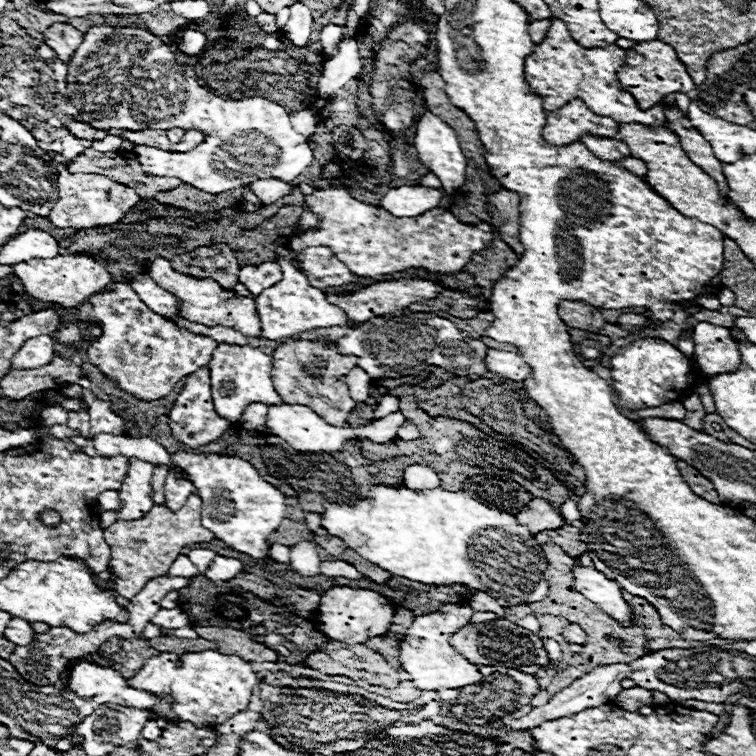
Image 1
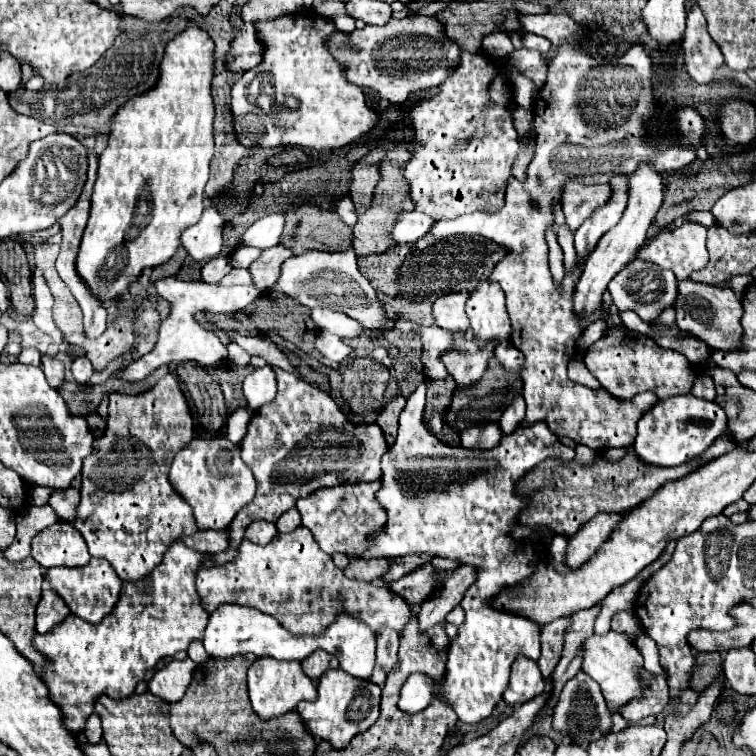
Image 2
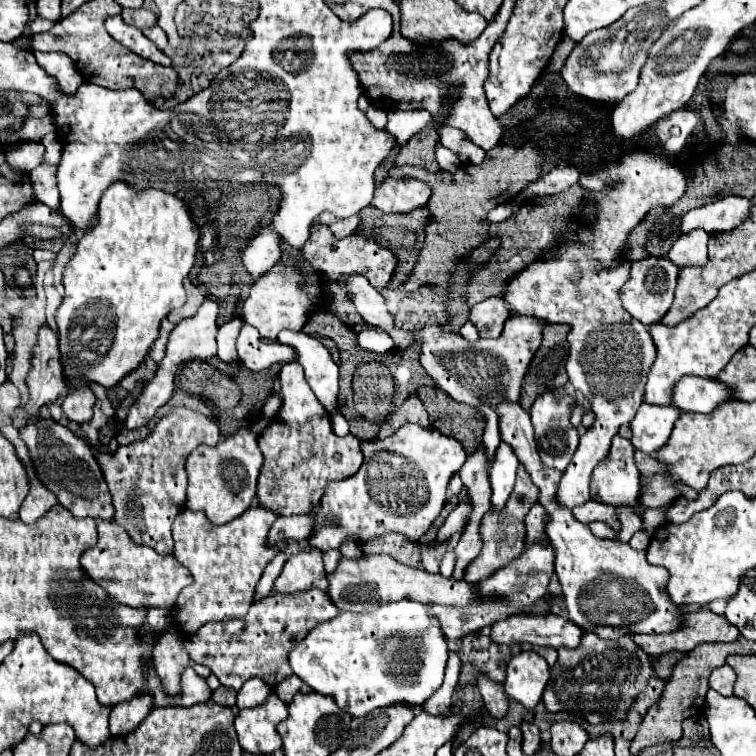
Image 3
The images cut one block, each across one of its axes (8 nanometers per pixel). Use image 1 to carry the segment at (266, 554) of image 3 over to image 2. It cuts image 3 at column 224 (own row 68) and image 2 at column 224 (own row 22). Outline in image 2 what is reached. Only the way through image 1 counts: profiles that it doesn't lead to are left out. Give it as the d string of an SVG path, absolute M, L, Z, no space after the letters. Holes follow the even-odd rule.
M182 540L174 542L168 552L164 554L162 562L154 568L148 580L138 582L124 582L122 596L118 600L118 606L98 624L90 624L74 614L70 614L62 624L58 624L48 634L36 634L32 638L34 648L46 656L48 666L40 670L42 682L46 682L46 688L50 690L50 698L54 698L54 704L62 710L62 722L66 722L66 728L80 736L84 732L86 718L92 714L96 700L106 694L110 698L128 698L138 682L144 678L146 670L156 666L162 656L174 656L180 650L188 650L192 640L202 640L202 630L206 628L206 622L210 614L202 608L198 592L196 592L196 574L202 566L220 566L226 562L232 562L236 558L238 550L224 550L218 554L202 554L196 550L190 550Z

